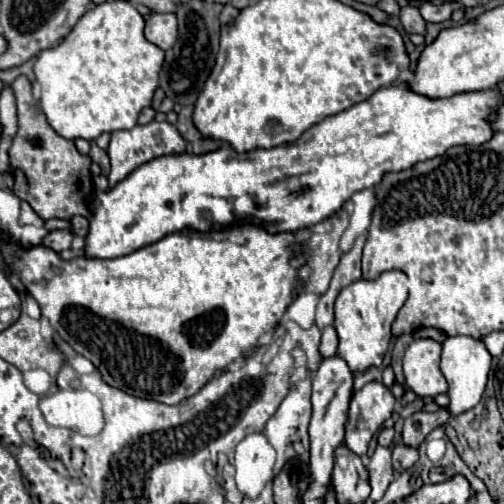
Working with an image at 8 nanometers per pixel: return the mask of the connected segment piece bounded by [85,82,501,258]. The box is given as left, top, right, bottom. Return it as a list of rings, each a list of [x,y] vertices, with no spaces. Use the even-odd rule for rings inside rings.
[[[407,82],[379,88],[369,100],[343,110],[337,116],[329,116],[323,122],[311,126],[297,142],[271,148],[259,148],[251,152],[235,152],[231,146],[221,146],[207,154],[171,154],[159,156],[137,170],[107,192],[95,192],[89,198],[91,218],[89,234],[85,238],[85,254],[89,258],[119,258],[127,256],[143,246],[159,242],[171,232],[185,228],[211,232],[225,230],[251,222],[265,228],[269,234],[297,232],[309,228],[331,214],[335,214],[351,194],[373,188],[385,172],[401,172],[417,162],[441,156],[451,146],[473,144],[481,146],[495,134],[489,122],[489,114],[495,114],[501,104],[499,88],[463,92],[451,98],[429,98],[411,90]]]

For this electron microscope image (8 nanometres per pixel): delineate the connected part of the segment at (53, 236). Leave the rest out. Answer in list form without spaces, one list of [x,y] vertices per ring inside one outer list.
[[[53,230],[45,236],[43,240],[43,246],[55,250],[55,252],[63,252],[63,250],[69,250],[71,248],[71,242],[73,242],[73,232],[71,230]]]

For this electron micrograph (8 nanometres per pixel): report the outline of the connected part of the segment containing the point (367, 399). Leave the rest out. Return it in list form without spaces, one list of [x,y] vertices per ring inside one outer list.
[[[379,382],[365,384],[353,394],[347,422],[345,422],[345,446],[357,454],[365,456],[367,446],[379,426],[391,418],[395,408],[395,396]]]

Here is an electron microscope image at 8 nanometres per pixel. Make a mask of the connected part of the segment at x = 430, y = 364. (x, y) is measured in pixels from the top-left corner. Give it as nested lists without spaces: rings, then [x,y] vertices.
[[[413,340],[403,356],[405,384],[421,398],[435,398],[447,392],[445,376],[441,376],[437,360],[441,358],[441,344],[435,340]]]

